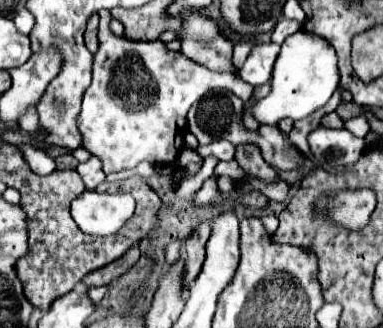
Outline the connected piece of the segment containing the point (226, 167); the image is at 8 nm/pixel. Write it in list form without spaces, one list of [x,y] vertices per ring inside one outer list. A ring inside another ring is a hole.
[[[235,160],[233,162],[219,162],[219,166],[215,168],[215,172],[217,174],[227,174],[227,176],[237,176],[237,178],[245,176],[245,172],[235,164]]]

